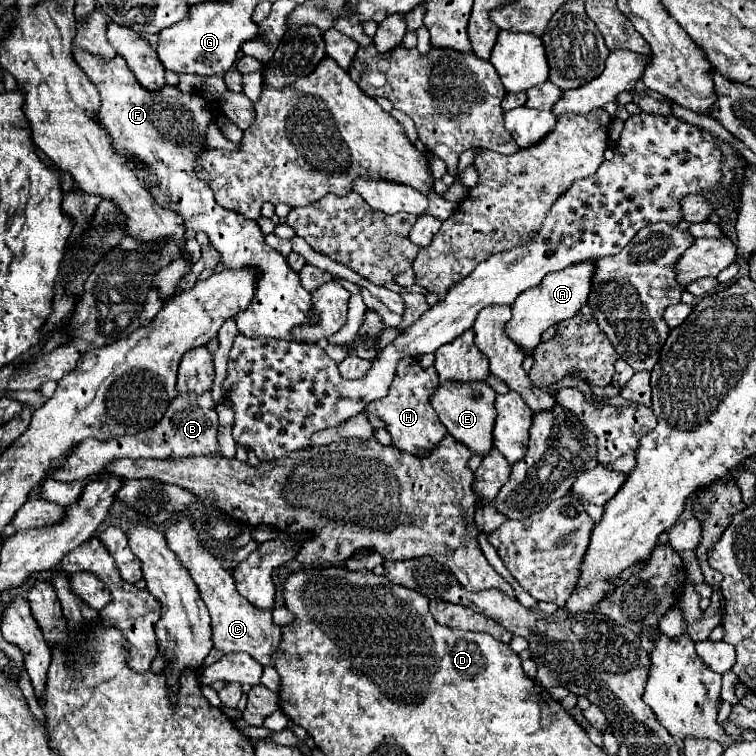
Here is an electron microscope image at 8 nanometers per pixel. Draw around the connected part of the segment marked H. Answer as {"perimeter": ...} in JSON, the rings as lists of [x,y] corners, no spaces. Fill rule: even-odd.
{"perimeter":[[[403,358],[403,362],[399,362],[397,366],[397,376],[391,384],[389,394],[383,400],[371,402],[371,406],[367,406],[367,412],[375,414],[387,424],[387,432],[393,436],[393,446],[397,446],[403,452],[425,458],[447,436],[445,426],[439,422],[439,416],[435,414],[429,402],[437,386],[439,386],[439,378],[433,366],[425,370],[417,366],[415,358]]]}

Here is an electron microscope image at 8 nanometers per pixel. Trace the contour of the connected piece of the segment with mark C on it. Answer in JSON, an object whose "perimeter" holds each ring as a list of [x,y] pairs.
{"perimeter":[[[183,518],[181,522],[169,526],[165,532],[169,548],[177,554],[183,568],[187,568],[187,572],[195,580],[201,600],[209,608],[215,648],[223,650],[225,654],[247,652],[261,666],[273,666],[273,654],[279,650],[279,642],[281,642],[281,626],[273,622],[273,612],[255,608],[247,598],[237,594],[235,580],[231,578],[231,570],[223,566],[223,560],[219,556],[207,552],[203,542],[197,536],[199,532],[191,518]]]}

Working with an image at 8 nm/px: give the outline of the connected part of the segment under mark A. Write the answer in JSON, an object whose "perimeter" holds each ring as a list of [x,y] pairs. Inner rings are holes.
{"perimeter":[[[595,260],[577,262],[573,266],[567,266],[565,270],[547,274],[539,286],[519,294],[519,298],[511,306],[513,318],[507,322],[509,338],[515,344],[519,344],[521,348],[535,348],[541,342],[541,334],[547,328],[567,320],[567,318],[573,318],[583,308],[583,304],[587,302],[587,296],[591,292],[593,274],[595,274]]]}

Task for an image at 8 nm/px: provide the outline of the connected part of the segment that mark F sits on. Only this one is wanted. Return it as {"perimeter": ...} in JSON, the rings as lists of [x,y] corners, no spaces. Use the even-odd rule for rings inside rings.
{"perimeter":[[[73,48],[73,58],[99,90],[101,106],[95,112],[95,120],[113,138],[115,150],[127,150],[147,166],[139,168],[139,178],[147,178],[149,174],[159,178],[157,188],[153,190],[155,200],[163,208],[177,212],[187,228],[205,232],[211,246],[221,252],[221,264],[225,268],[249,266],[259,270],[253,306],[235,316],[239,332],[249,338],[295,340],[293,328],[319,322],[319,318],[311,316],[311,294],[301,286],[297,272],[289,270],[285,256],[265,244],[265,236],[257,222],[239,218],[239,214],[231,214],[231,210],[223,210],[215,202],[207,182],[199,182],[193,170],[195,158],[205,150],[205,130],[211,122],[219,120],[219,112],[201,108],[201,94],[197,92],[185,94],[173,86],[165,86],[159,94],[143,90],[121,56],[105,60],[87,50]]]}

